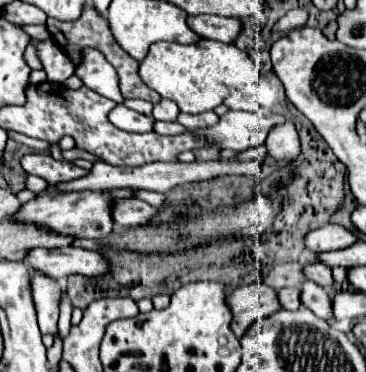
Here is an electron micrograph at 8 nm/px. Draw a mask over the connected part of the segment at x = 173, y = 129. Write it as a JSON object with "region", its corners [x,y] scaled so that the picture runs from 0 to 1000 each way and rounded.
{"region":[[[426,328],[426,333],[421,333],[421,349],[426,349],[432,360],[459,360],[459,366],[514,355],[514,349],[508,349],[497,333],[486,333],[486,328]]]}

